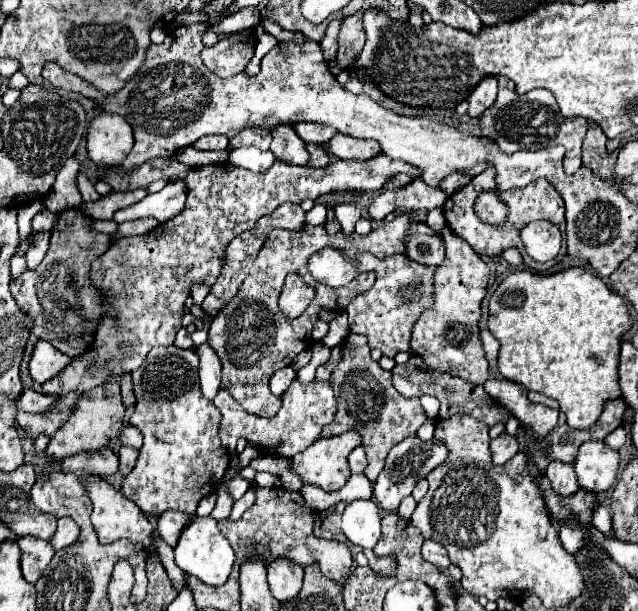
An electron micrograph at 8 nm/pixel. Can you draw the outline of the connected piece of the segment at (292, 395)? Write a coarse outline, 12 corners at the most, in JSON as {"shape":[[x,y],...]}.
{"shape":[[294,380],[274,418],[226,390],[212,400],[220,440],[294,456],[320,438],[338,404],[328,382]]}

